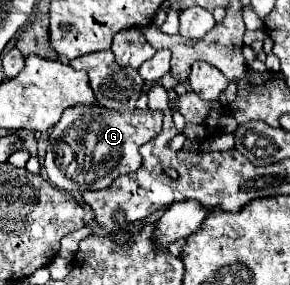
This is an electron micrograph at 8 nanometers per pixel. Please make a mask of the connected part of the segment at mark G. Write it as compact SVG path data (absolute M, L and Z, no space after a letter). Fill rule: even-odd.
M93 105L93 107L75 107L73 111L65 111L65 115L61 117L61 121L57 123L57 127L53 127L53 133L49 135L49 147L47 147L47 155L45 155L45 171L47 177L53 185L57 185L63 191L69 193L83 193L87 189L95 191L95 189L105 189L109 187L119 175L129 173L129 171L137 171L141 167L141 155L139 155L139 147L147 141L151 141L153 137L157 137L161 133L163 127L163 115L159 111L153 109L133 109L133 111L113 111L113 109L105 109L101 105ZM101 163L107 163L107 169L99 169Z

